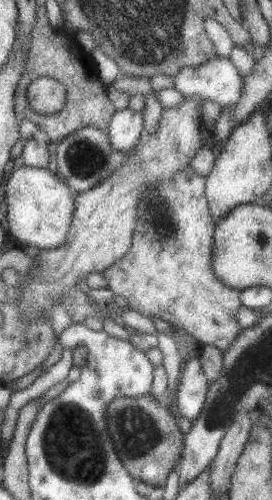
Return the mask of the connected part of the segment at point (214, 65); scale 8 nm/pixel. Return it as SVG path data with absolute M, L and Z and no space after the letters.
M213 55L197 67L185 67L173 77L173 89L183 97L209 101L225 109L241 95L242 75L227 57Z

